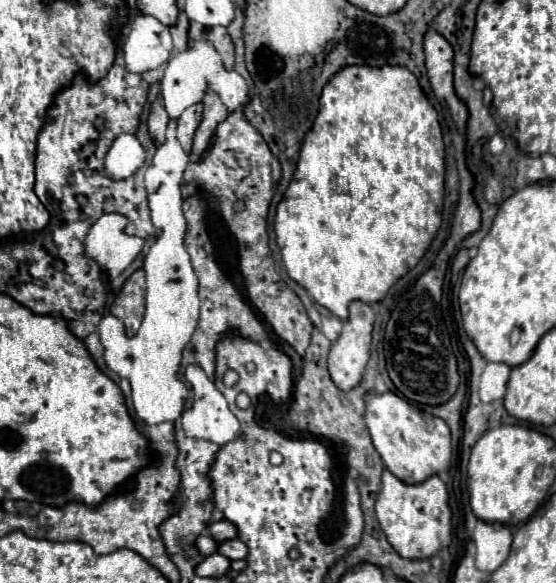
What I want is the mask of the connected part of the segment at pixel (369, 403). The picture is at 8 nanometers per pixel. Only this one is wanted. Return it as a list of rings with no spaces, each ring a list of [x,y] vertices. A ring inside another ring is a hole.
[[[367,392],[363,418],[375,450],[381,454],[385,466],[403,482],[421,482],[421,478],[429,478],[429,474],[439,474],[449,468],[451,434],[445,420],[419,410],[393,392]]]

